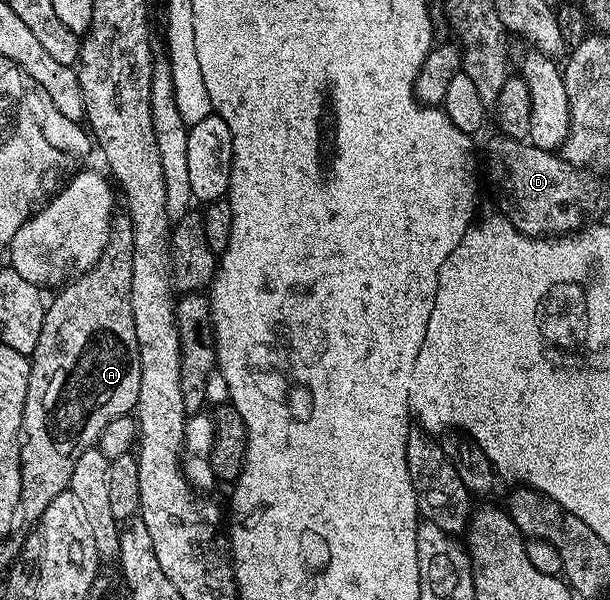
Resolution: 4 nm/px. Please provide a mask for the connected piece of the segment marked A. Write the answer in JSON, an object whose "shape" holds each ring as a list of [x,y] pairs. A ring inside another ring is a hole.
{"shape":[[[119,215],[111,221],[101,258],[84,276],[60,287],[55,301],[46,305],[41,338],[29,358],[29,394],[19,438],[22,519],[42,521],[49,502],[70,489],[77,458],[98,445],[101,430],[113,418],[132,415],[139,402],[141,358],[131,309],[133,226],[130,216]]]}

